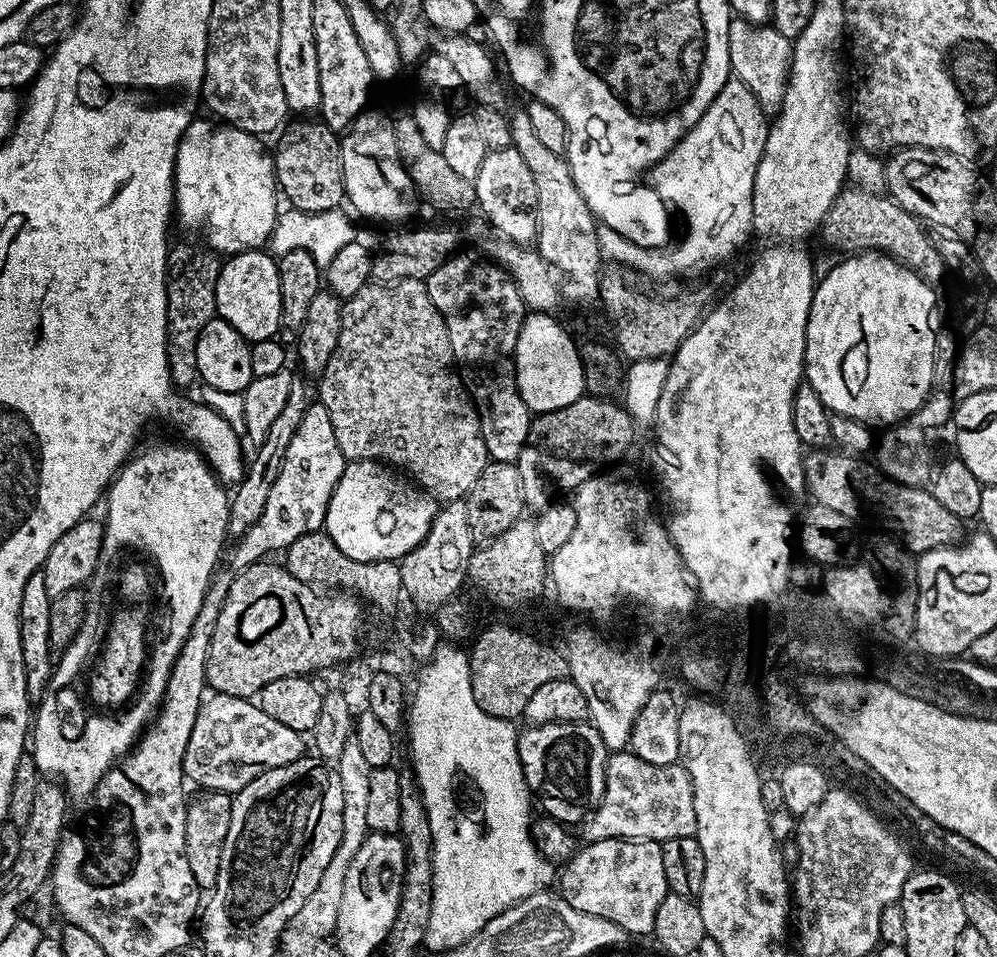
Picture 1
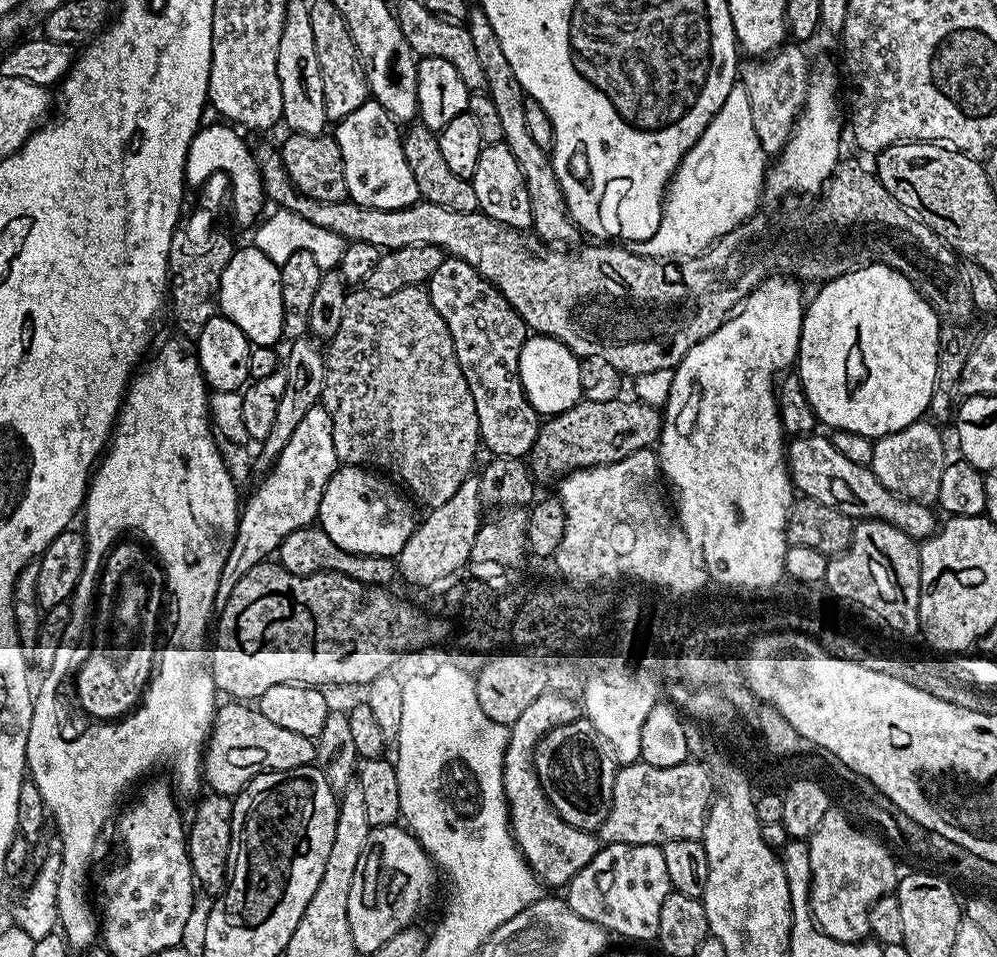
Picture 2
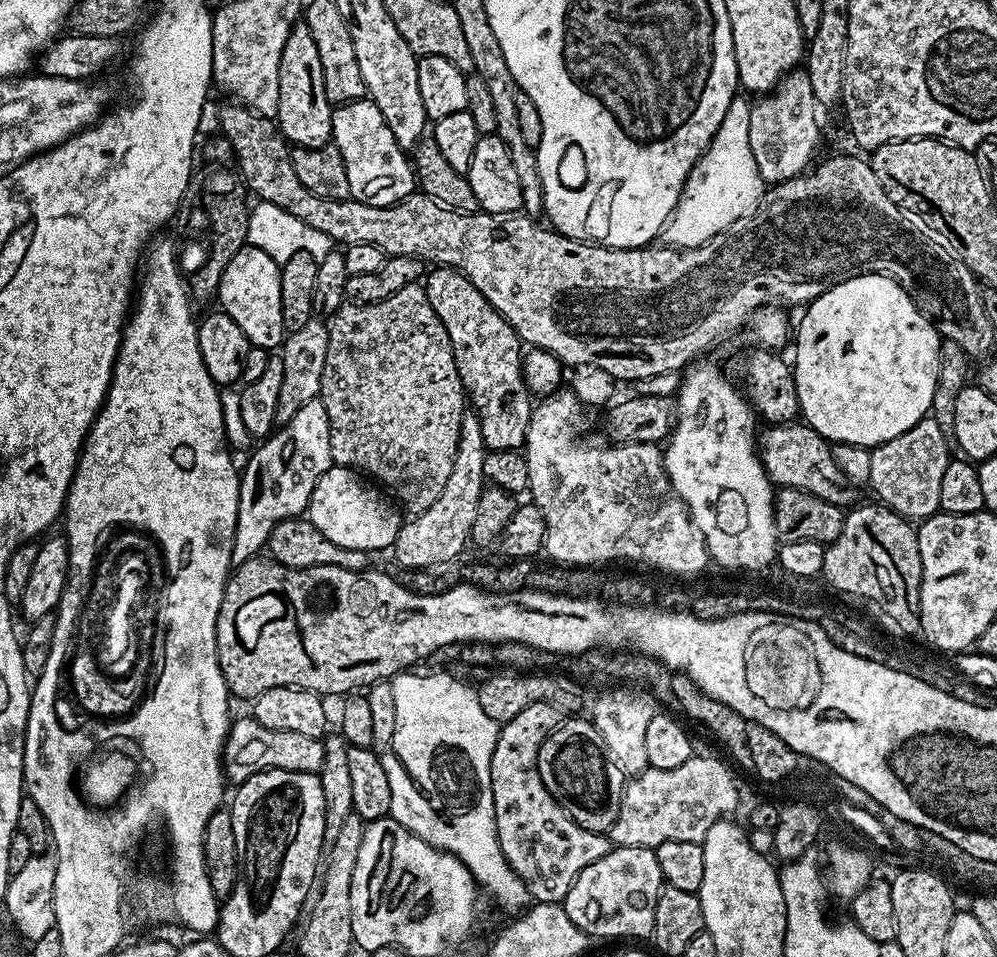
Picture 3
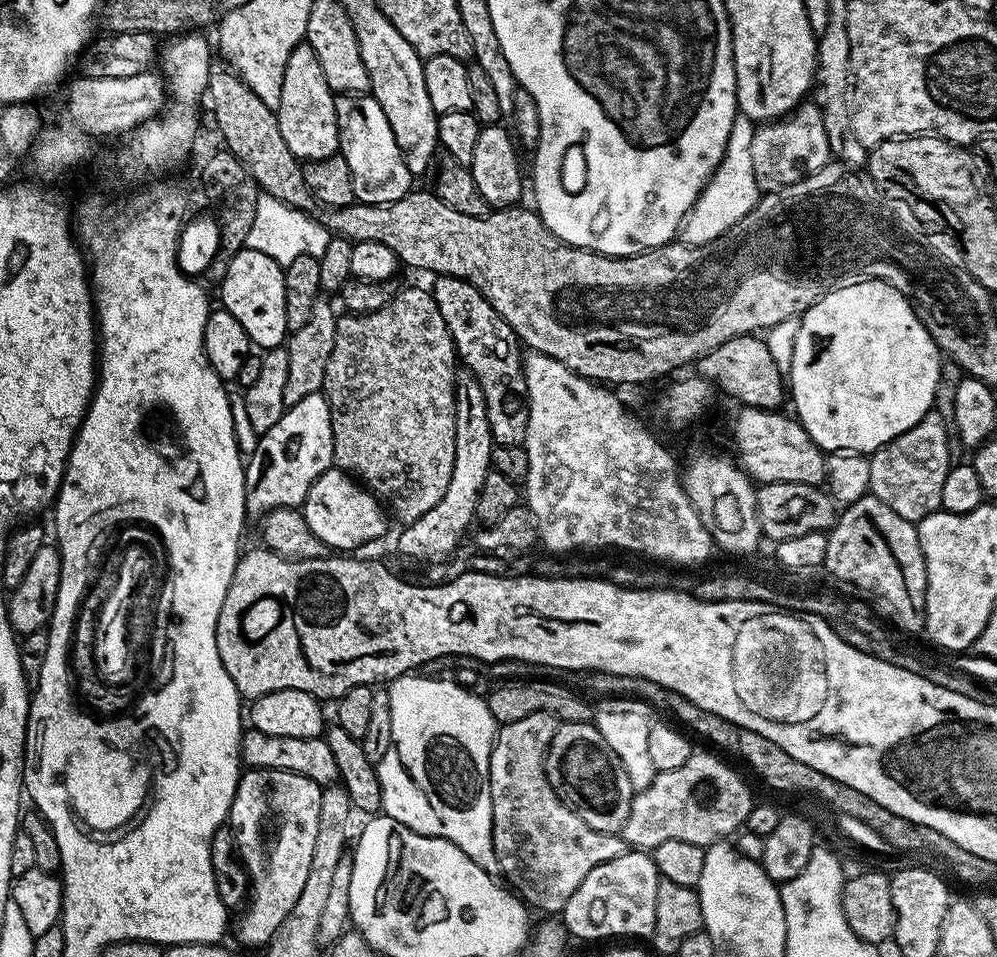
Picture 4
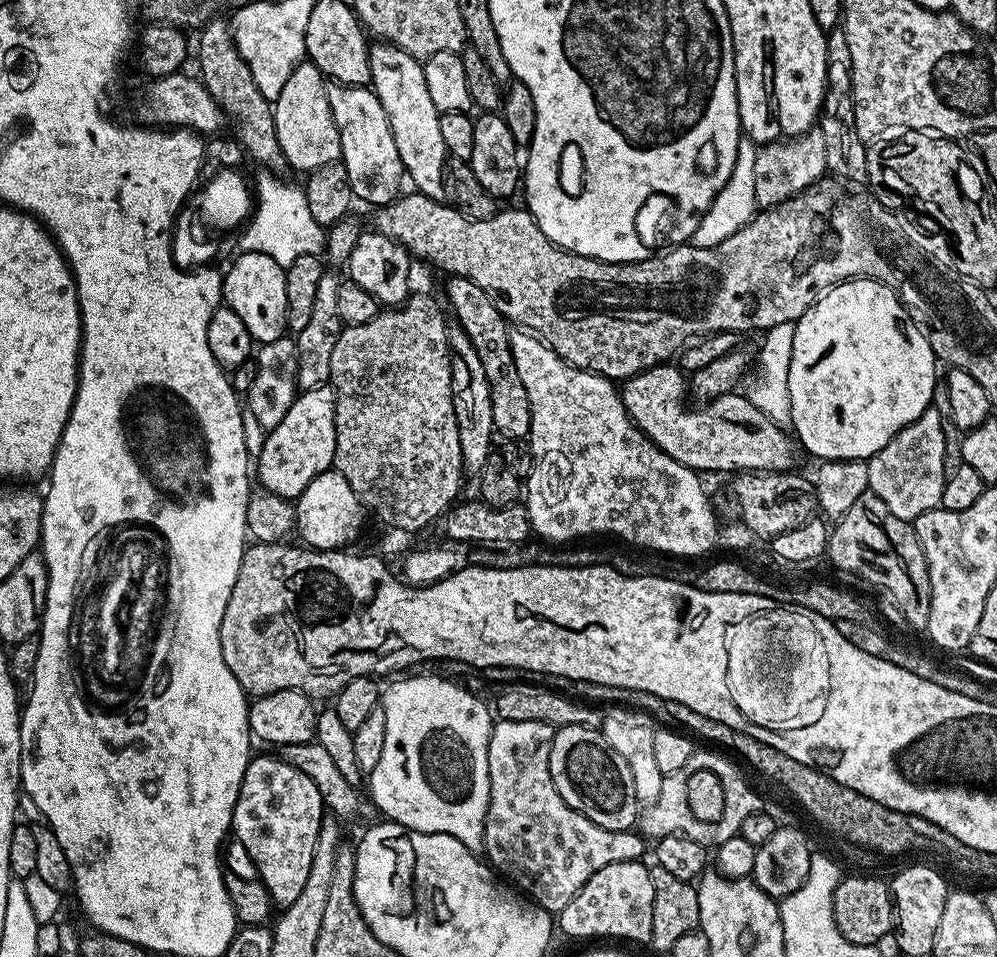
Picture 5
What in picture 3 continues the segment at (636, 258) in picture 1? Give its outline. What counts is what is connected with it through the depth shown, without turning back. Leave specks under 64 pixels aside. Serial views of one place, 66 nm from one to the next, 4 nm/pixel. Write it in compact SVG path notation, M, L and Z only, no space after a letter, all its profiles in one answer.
M737 94L730 102L730 110L726 110L726 118L722 118L722 126L712 139L712 145L700 155L700 160L692 167L692 173L688 181L680 189L680 201L672 212L672 218L666 228L667 243L678 249L697 248L705 244L710 238L714 238L720 232L724 232L738 218L747 216L756 209L760 197L766 191L764 180L758 174L758 165L754 162L754 153L750 150L750 110L752 104L744 101L743 95Z

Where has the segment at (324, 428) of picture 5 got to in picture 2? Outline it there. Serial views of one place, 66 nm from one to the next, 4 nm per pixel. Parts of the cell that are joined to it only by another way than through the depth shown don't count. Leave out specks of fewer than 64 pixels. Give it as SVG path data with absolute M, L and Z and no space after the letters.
M323 406L311 408L306 413L306 418L298 422L298 427L294 430L294 435L290 442L286 442L286 447L280 451L276 463L268 469L263 477L264 485L253 494L248 500L248 505L243 505L236 522L236 537L230 546L230 554L226 554L226 562L222 566L222 574L218 578L218 590L216 591L216 608L221 609L226 606L230 594L234 594L234 586L255 564L263 564L269 559L268 556L279 549L280 544L286 538L286 534L294 534L294 530L302 530L317 523L320 515L320 503L322 494L330 482L330 478L336 473L338 461L334 450L334 434L332 433L332 423L330 414L326 414Z

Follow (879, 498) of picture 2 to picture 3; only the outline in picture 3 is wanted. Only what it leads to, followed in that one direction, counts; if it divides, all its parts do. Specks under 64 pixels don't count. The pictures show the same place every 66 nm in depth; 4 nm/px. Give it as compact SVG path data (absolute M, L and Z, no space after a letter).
M773 424L765 429L758 451L764 462L764 470L773 485L780 488L797 488L831 504L852 506L857 503L858 497L852 489L853 481L840 469L838 462L834 462L829 441L822 439L809 424Z

